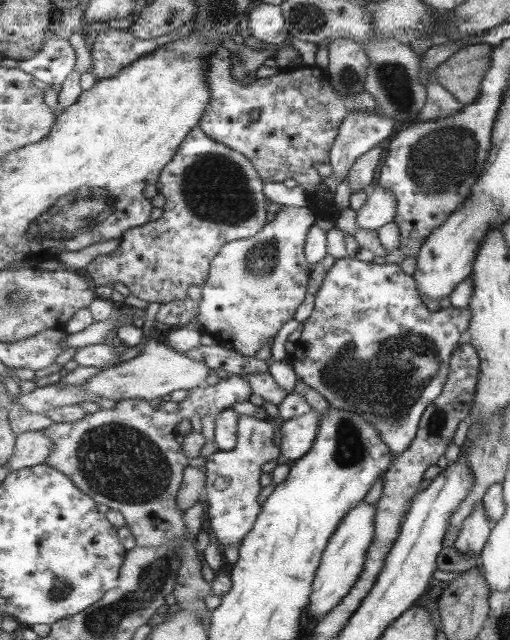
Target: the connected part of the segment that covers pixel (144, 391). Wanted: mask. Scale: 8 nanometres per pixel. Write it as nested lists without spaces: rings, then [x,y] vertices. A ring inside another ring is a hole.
[[[147,338],[145,347],[138,356],[98,372],[81,385],[55,386],[55,384],[37,387],[28,394],[19,394],[16,402],[29,413],[45,415],[48,409],[64,405],[77,405],[82,401],[93,402],[97,397],[106,397],[114,401],[144,399],[151,401],[157,397],[169,396],[177,389],[192,390],[204,385],[211,373],[207,362],[197,361],[186,354],[179,353],[172,346],[163,345]]]

